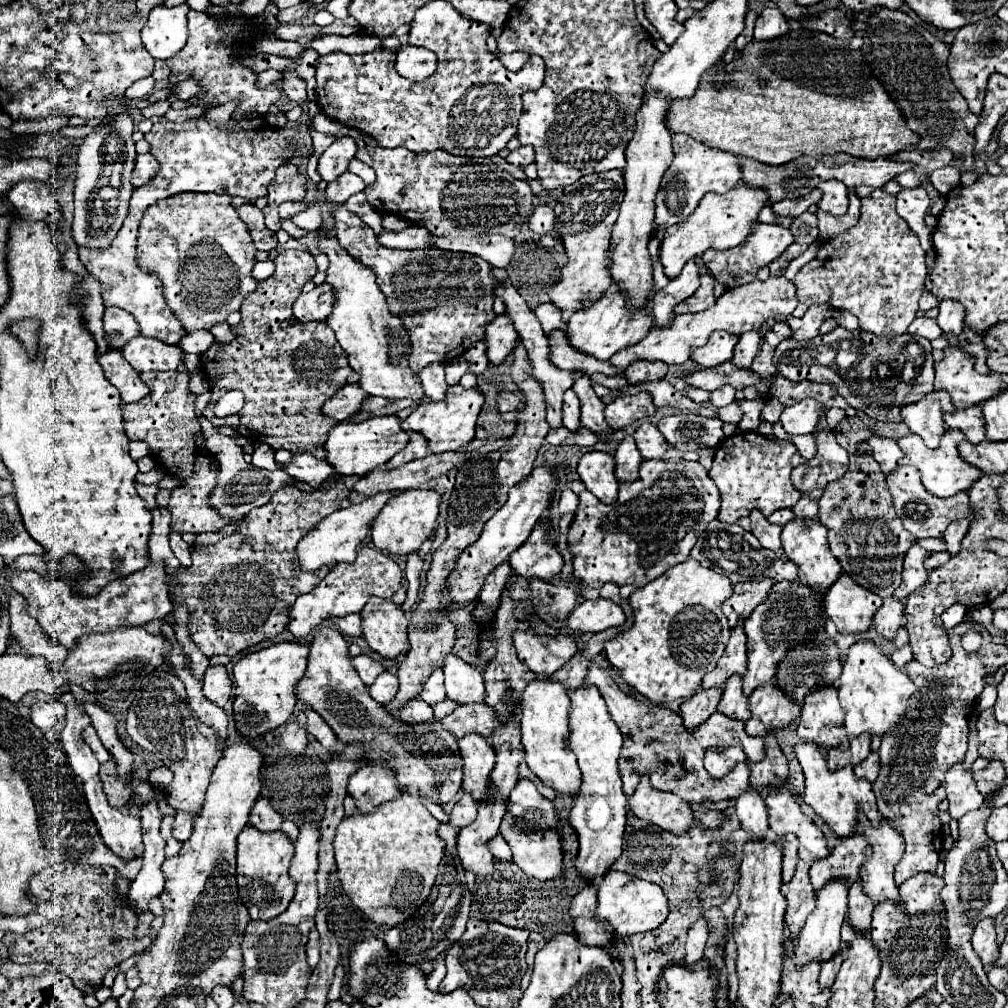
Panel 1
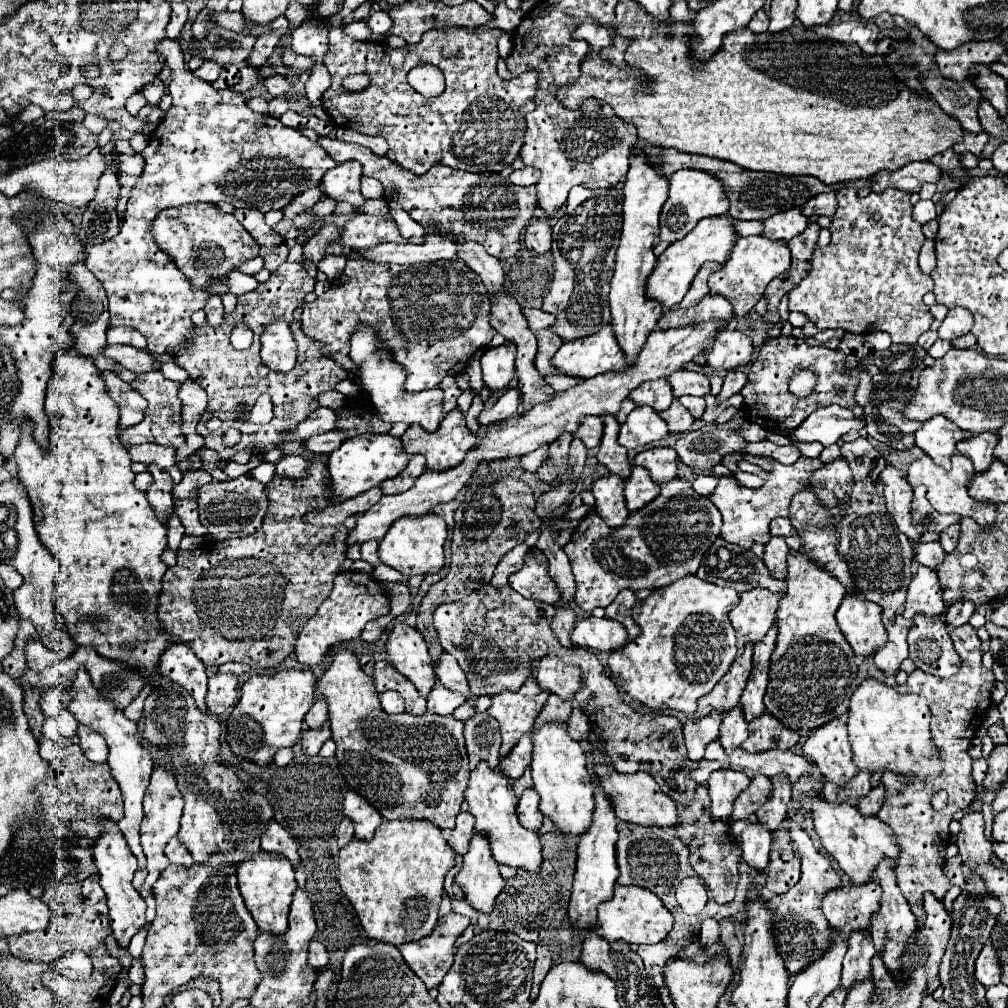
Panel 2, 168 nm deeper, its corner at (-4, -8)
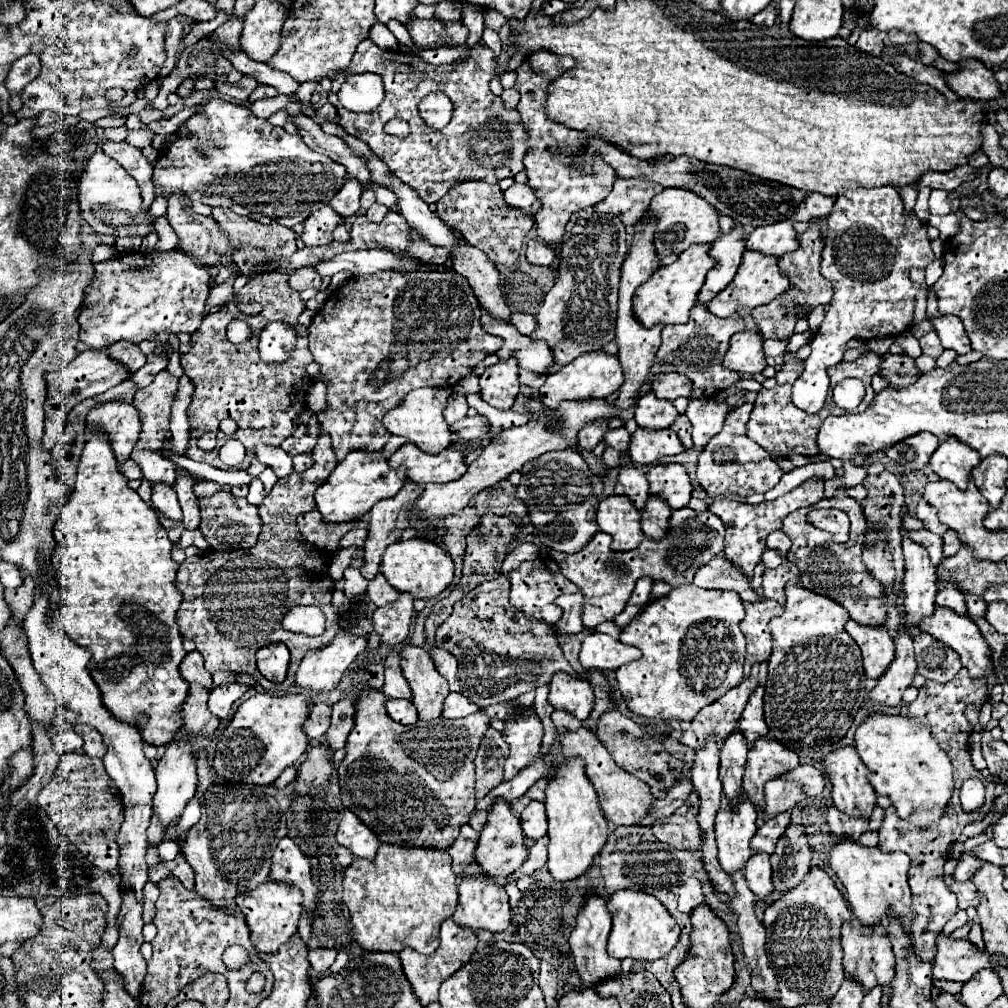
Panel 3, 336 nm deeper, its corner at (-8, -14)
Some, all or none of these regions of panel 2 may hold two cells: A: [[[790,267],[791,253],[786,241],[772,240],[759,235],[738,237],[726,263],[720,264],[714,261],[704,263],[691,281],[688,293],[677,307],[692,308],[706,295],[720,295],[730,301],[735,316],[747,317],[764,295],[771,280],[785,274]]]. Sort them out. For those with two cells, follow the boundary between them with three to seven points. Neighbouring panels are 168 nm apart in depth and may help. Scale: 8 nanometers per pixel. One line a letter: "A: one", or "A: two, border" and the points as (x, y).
A: two, border (724, 265), (708, 277), (707, 286), (709, 294)

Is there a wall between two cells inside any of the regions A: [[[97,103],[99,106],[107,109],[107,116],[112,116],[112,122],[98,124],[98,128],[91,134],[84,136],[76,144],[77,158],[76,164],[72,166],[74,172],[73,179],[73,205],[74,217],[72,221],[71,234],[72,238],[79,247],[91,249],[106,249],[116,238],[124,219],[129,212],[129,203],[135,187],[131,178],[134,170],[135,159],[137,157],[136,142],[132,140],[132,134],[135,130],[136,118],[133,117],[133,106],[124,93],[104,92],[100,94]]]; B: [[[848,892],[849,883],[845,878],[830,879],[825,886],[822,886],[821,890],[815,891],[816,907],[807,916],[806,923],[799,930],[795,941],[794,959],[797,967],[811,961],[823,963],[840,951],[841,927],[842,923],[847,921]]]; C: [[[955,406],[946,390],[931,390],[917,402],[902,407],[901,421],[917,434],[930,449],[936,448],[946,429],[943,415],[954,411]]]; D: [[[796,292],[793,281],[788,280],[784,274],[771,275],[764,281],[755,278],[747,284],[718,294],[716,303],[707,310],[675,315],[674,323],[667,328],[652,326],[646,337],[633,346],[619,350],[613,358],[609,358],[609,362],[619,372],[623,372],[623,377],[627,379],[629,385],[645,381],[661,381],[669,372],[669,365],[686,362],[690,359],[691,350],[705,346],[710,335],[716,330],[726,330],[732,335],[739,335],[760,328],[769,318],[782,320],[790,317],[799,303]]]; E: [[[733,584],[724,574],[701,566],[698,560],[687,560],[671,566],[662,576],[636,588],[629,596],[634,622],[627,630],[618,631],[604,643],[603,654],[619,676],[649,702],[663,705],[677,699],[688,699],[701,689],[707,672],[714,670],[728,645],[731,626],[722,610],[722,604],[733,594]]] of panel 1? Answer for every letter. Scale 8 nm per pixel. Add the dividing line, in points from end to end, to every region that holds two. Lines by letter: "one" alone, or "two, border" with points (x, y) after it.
A: one
B: one
C: one
D: two, border (668, 365), (664, 361), (639, 358), (632, 361), (622, 371)
E: one

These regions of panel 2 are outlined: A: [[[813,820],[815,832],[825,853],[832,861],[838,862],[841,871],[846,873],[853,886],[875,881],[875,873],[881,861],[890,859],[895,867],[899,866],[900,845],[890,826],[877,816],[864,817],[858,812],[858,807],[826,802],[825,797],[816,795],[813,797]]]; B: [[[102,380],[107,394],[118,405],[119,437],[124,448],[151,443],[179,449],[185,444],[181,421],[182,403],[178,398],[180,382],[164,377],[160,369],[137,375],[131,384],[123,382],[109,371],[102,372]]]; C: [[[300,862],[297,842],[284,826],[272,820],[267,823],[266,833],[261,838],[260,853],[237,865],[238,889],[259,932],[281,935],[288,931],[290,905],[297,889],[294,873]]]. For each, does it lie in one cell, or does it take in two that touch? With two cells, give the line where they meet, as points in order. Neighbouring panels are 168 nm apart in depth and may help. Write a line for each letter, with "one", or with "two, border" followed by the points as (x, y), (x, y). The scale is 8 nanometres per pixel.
A: one
B: two, border (131, 384), (147, 402), (147, 405), (140, 421), (119, 429)
C: two, border (261, 851), (268, 851), (283, 856), (294, 869)

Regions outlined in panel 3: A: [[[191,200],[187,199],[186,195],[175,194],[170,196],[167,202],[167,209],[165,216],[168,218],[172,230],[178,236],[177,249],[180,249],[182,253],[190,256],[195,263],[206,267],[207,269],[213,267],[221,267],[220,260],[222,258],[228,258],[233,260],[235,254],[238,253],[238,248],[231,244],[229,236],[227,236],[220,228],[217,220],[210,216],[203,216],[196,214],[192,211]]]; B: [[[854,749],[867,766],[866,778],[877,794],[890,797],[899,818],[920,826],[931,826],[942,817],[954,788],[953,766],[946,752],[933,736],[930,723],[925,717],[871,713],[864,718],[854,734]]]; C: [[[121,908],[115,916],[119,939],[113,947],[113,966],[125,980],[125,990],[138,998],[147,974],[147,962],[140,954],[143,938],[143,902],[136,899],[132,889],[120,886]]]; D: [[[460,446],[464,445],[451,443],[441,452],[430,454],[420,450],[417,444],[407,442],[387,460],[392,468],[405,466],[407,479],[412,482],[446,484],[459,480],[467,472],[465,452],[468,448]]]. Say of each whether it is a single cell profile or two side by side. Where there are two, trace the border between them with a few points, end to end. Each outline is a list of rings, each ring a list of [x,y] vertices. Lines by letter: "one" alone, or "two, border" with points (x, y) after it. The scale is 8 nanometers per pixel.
A: one
B: one
C: one
D: one

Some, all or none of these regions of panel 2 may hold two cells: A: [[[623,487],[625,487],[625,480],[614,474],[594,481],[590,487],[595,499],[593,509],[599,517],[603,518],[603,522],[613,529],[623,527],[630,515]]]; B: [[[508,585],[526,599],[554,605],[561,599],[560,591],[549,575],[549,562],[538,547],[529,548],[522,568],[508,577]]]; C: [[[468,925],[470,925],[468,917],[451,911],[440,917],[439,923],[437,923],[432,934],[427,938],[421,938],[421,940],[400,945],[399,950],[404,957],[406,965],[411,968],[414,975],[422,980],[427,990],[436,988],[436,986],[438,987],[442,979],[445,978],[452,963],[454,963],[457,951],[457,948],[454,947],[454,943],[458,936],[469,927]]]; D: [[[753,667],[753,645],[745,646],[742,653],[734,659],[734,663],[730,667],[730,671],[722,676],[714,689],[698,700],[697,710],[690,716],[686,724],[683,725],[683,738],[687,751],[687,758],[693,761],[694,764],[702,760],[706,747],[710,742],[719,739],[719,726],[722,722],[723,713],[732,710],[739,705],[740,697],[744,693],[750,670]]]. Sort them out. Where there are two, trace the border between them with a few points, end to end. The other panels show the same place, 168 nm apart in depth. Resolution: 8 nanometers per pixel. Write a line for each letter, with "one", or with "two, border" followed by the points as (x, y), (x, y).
A: one
B: one
C: one
D: two, border (722, 713), (712, 710), (699, 719), (690, 718)

